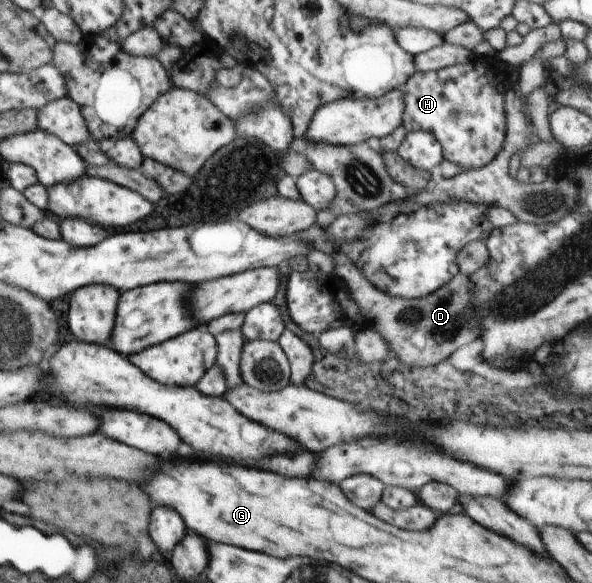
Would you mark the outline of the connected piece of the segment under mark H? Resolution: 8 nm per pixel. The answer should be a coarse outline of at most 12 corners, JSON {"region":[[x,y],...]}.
{"region":[[499,56],[415,72],[407,133],[431,132],[463,172],[504,146]]}

